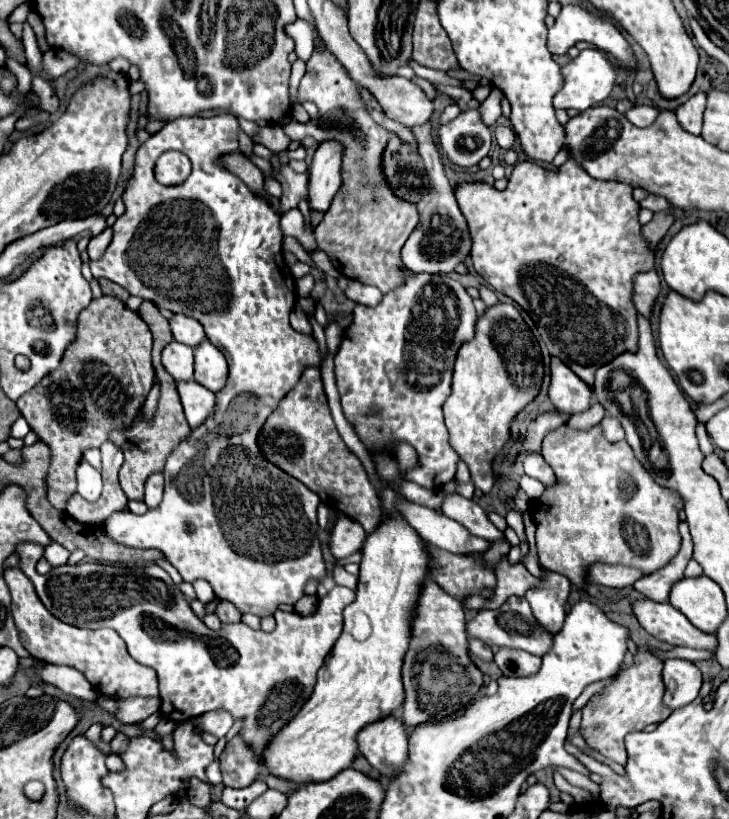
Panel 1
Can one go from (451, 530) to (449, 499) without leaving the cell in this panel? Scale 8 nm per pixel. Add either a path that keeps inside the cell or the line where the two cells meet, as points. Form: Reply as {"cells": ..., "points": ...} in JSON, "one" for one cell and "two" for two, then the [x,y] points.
{"cells":"two","points":[[442,513],[463,524],[464,528],[467,528],[474,536],[487,540],[491,545]]}

